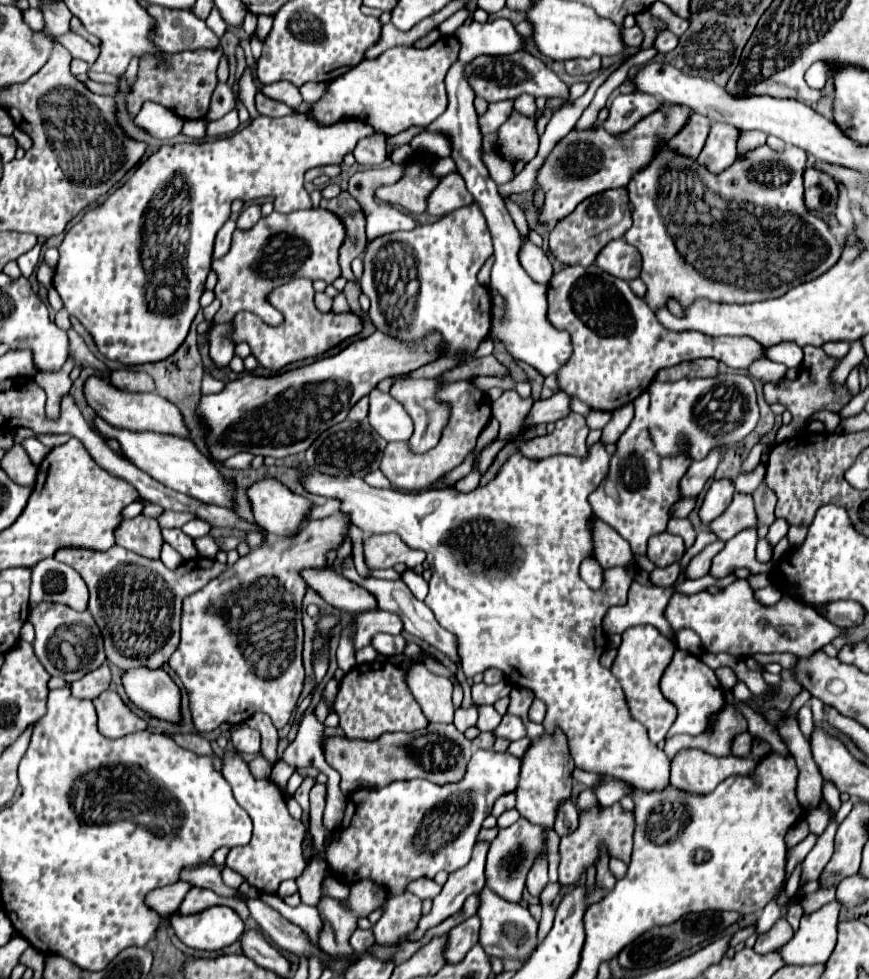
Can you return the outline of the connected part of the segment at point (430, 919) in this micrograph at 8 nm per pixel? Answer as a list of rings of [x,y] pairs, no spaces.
[[[478,840],[476,848],[472,852],[472,860],[452,872],[448,876],[448,882],[444,884],[442,892],[434,898],[434,906],[432,912],[428,916],[422,916],[420,920],[420,928],[408,936],[408,940],[416,940],[416,936],[424,936],[424,932],[436,924],[440,924],[442,920],[446,920],[448,916],[460,912],[464,900],[470,894],[480,892],[480,888],[484,888],[484,864],[486,864],[486,854],[488,854],[490,842],[486,840]]]

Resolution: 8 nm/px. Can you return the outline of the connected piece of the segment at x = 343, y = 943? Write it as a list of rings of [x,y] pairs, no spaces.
[[[360,880],[356,884],[350,886],[350,896],[346,900],[334,900],[334,898],[320,898],[318,902],[318,912],[322,918],[322,930],[318,932],[318,944],[324,952],[330,952],[332,958],[344,958],[344,956],[352,956],[356,954],[350,948],[350,936],[352,932],[358,928],[358,920],[366,918],[372,910],[376,910],[376,904],[382,902],[380,900],[380,890],[376,888],[376,884],[372,884],[372,880]]]

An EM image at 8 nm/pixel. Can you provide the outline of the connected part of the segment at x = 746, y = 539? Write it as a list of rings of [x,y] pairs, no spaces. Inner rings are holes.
[[[744,530],[736,534],[732,540],[726,542],[724,550],[718,552],[718,556],[712,560],[710,576],[724,578],[732,574],[736,568],[750,568],[752,574],[766,573],[769,574],[776,568],[776,561],[760,563],[756,560],[756,530]]]

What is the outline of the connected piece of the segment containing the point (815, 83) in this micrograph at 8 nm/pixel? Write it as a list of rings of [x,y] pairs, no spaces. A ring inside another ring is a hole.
[[[816,62],[808,68],[806,72],[806,82],[812,86],[812,88],[822,88],[824,82],[826,82],[826,72],[828,68],[824,66],[824,62]]]

